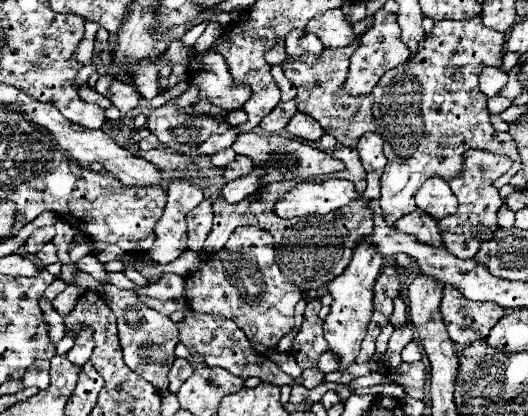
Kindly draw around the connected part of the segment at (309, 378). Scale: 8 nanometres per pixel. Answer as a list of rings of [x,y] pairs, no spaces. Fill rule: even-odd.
[[[317,368],[315,370],[303,370],[303,376],[297,382],[301,382],[305,388],[317,388],[319,384],[325,382],[325,376]]]

